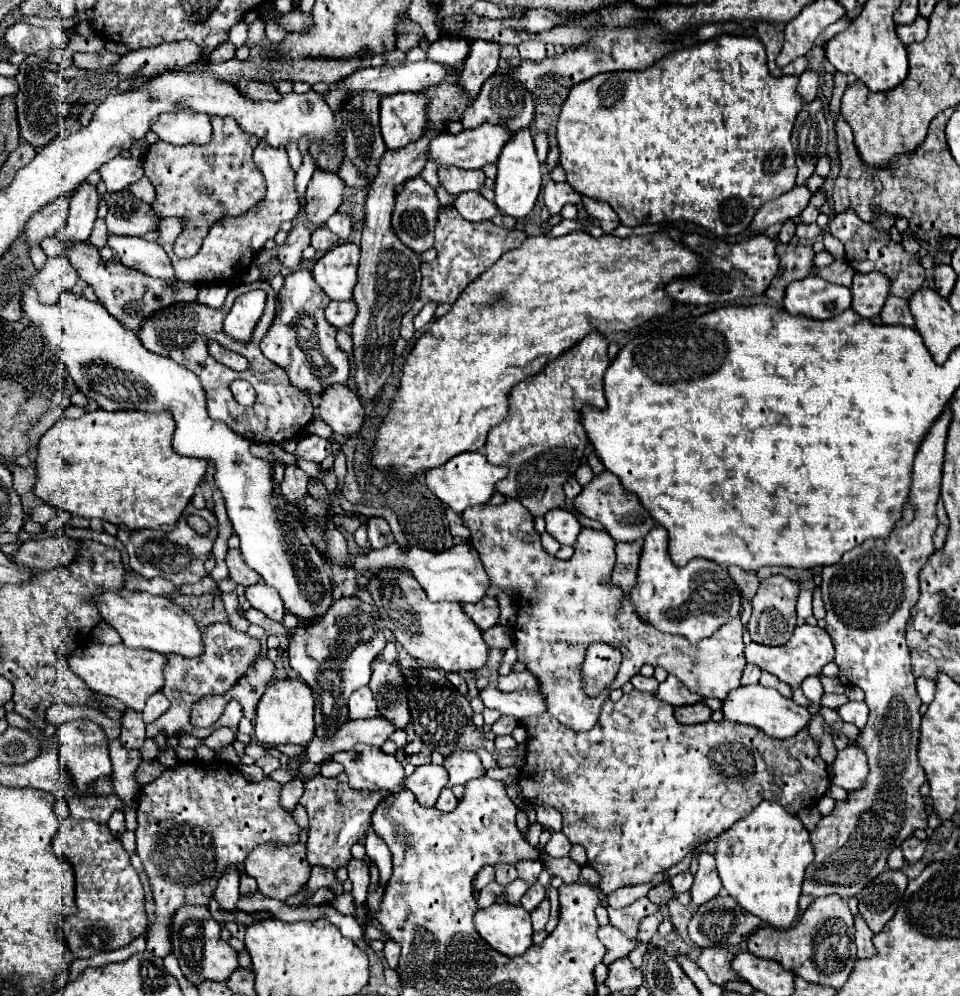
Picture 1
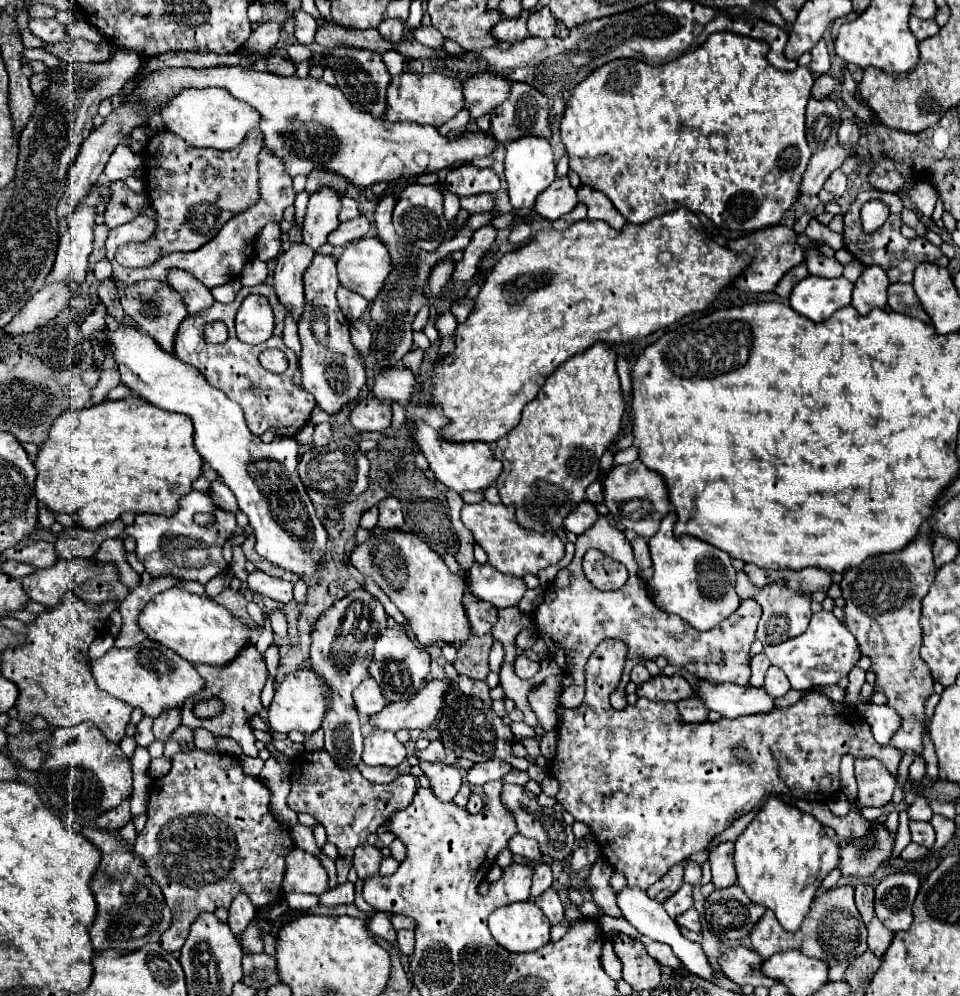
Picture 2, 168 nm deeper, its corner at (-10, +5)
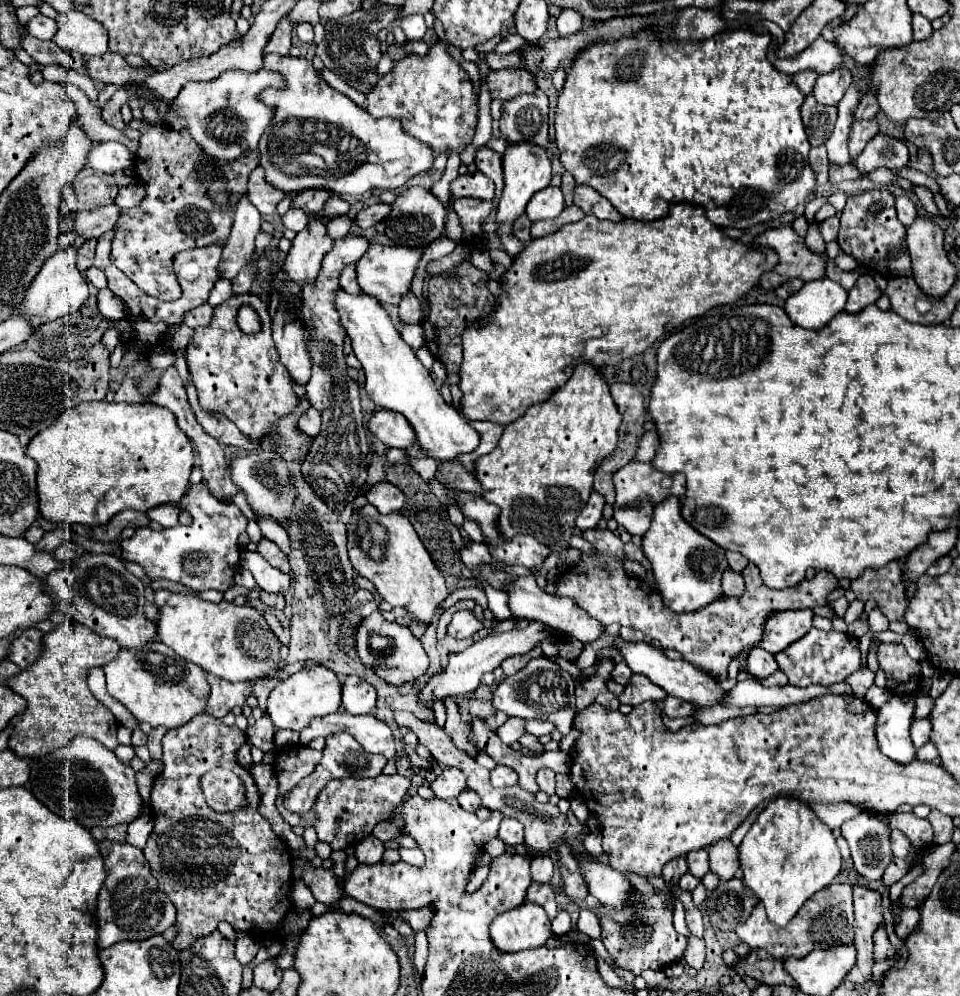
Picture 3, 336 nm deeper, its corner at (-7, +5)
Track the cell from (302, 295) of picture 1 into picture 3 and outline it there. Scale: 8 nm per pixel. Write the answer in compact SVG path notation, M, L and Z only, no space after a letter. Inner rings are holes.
M345 237L335 241L333 249L325 253L321 271L313 283L305 283L301 291L301 317L305 319L305 339L313 363L313 375L305 383L305 395L309 403L319 409L323 425L321 433L313 439L313 445L301 465L303 479L325 501L329 509L343 511L361 493L367 483L367 429L363 425L359 383L347 375L347 363L343 353L345 329L339 323L335 309L335 295L339 289L339 275L345 265L355 263L367 251L369 241L365 237Z

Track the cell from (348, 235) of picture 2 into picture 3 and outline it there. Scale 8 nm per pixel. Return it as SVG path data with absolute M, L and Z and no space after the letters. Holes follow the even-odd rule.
M377 203L377 205L369 205L365 209L361 209L355 215L355 223L359 229L369 229L373 225L377 225L379 221L385 221L389 215L389 205L387 203Z

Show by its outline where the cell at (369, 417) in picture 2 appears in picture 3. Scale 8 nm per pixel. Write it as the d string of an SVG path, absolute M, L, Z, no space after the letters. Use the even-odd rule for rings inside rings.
M377 409L371 413L365 425L373 433L373 437L383 441L387 447L407 449L409 445L413 445L413 429L409 427L407 419L403 419L395 411Z

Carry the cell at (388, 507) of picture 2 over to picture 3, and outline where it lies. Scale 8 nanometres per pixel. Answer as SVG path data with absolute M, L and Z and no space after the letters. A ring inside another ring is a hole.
M377 483L369 489L367 501L371 505L375 505L381 511L381 515L389 515L389 513L401 511L401 507L405 503L405 495L401 493L399 487L391 485L391 483Z

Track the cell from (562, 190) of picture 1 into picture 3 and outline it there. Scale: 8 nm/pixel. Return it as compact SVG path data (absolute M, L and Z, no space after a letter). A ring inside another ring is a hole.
M549 185L549 187L545 187L545 191L539 191L537 195L533 195L525 213L535 223L535 221L559 217L559 213L563 209L565 209L565 195L563 195L561 187Z

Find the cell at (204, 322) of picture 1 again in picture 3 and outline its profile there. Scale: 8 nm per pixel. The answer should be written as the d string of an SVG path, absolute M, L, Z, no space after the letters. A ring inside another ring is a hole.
M257 293L233 295L225 303L215 307L213 319L205 327L197 327L191 343L185 349L191 381L199 393L199 405L205 411L223 413L233 421L241 433L251 439L259 439L275 431L275 423L297 409L297 395L293 391L293 379L287 367L281 363L271 339L271 315L265 299ZM251 303L261 317L263 331L257 335L245 335L237 329L235 315L239 305Z

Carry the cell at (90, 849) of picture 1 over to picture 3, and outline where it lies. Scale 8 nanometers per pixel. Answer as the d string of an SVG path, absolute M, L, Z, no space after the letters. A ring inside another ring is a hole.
M111 839L99 841L99 849L107 867L107 881L99 891L99 903L97 903L97 921L99 921L97 947L105 949L117 941L127 941L127 939L131 941L149 939L153 935L161 935L169 925L173 925L175 907L157 885L157 879L153 879L149 863L145 863L143 851Z

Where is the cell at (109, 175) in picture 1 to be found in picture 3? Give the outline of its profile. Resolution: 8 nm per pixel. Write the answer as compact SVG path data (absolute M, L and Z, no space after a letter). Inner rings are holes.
M105 141L105 143L93 143L85 165L101 173L115 173L115 171L123 171L131 163L133 157L121 143Z

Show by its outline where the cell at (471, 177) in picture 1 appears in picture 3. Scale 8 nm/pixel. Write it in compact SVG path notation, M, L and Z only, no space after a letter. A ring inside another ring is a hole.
M481 171L477 173L467 173L467 175L459 175L457 179L451 181L449 185L451 197L475 197L475 199L493 199L493 191L495 185L493 181L483 175Z

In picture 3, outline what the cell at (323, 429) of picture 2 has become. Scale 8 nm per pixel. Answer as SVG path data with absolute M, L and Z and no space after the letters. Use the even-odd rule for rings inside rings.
M311 407L305 415L299 417L299 429L305 431L309 437L315 437L321 431L321 415L315 407Z

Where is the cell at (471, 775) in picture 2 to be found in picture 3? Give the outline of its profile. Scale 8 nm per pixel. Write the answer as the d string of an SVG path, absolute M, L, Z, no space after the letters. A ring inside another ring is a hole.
M497 765L497 767L491 771L491 785L493 785L493 787L517 785L517 773L515 773L511 767Z

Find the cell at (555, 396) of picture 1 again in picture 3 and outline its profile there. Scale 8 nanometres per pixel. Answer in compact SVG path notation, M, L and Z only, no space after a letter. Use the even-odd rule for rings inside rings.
M581 361L573 369L573 375L565 381L565 385L557 387L547 401L531 405L521 419L507 425L499 439L499 445L491 453L481 455L475 465L477 479L483 485L483 497L501 509L501 535L513 537L519 533L527 533L537 541L549 545L555 553L565 551L575 527L575 517L585 507L591 495L595 469L599 467L603 457L613 453L613 447L617 445L619 425L621 413L617 411L617 405L609 393L609 385L601 371L589 361Z

